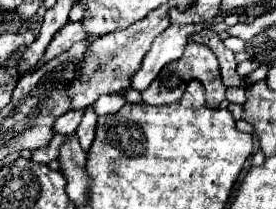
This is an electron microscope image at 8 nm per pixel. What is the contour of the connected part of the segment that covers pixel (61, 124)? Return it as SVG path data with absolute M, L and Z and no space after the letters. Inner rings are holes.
M68 111L64 113L62 117L58 117L54 121L54 133L60 133L60 135L72 135L78 127L78 123L82 121L82 113L84 111Z

